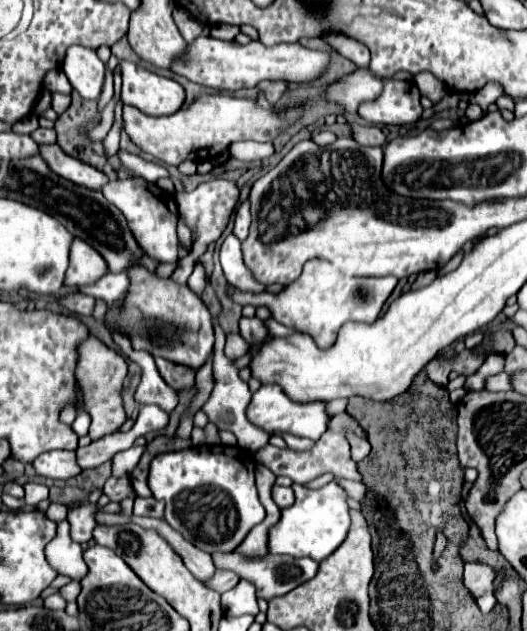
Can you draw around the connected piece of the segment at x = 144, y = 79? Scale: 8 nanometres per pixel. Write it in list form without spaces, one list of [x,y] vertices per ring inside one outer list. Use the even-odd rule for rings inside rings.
[[[121,63],[123,87],[121,101],[133,105],[145,115],[171,115],[181,109],[185,91],[177,81],[155,75],[135,63]]]

